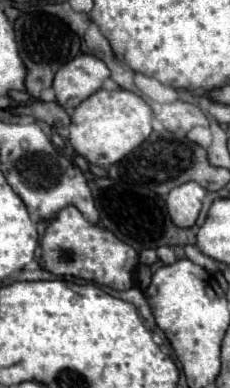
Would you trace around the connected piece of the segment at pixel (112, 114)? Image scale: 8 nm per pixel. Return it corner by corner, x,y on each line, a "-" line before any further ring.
99,89
75,107
69,125
69,141
89,163
109,167
151,135
151,121
153,111
139,95
125,89

